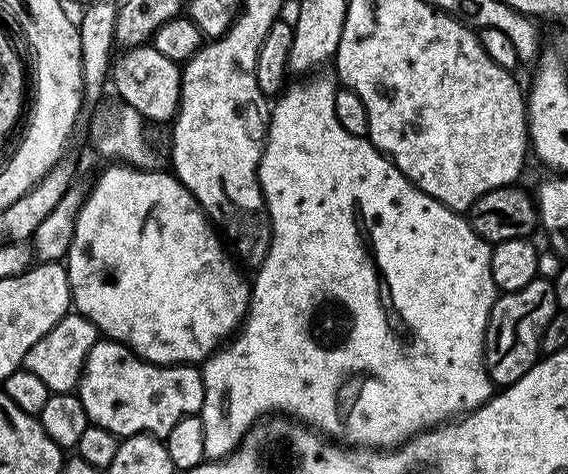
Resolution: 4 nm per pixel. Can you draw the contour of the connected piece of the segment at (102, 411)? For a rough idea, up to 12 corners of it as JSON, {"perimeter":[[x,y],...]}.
{"perimeter":[[101,338],[75,394],[118,438],[200,413],[200,367]]}

